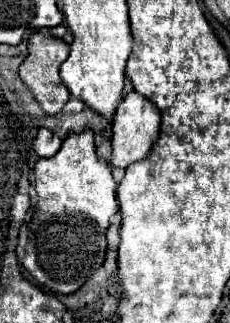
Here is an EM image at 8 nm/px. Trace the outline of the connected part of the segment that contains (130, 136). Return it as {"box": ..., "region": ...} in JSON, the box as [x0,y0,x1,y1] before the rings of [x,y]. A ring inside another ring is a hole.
{"box":[112,90,160,168],"region":[[[136,90],[128,92],[126,98],[118,104],[114,120],[112,120],[112,166],[128,168],[132,162],[146,158],[148,148],[154,144],[160,132],[160,110],[146,96]]]}

